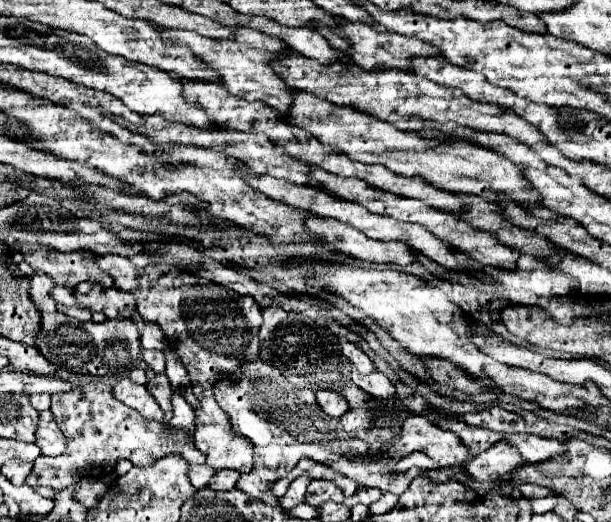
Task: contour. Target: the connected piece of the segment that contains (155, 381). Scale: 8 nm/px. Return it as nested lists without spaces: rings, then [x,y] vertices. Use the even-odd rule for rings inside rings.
[[[165,373],[155,375],[145,387],[147,387],[147,391],[155,397],[155,401],[159,403],[159,407],[161,407],[165,413],[172,411],[172,388]]]

